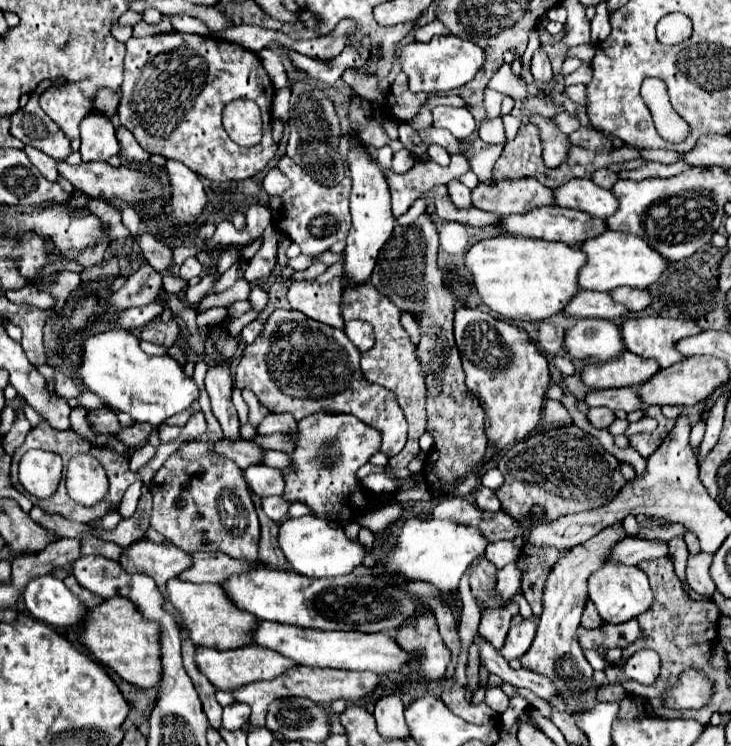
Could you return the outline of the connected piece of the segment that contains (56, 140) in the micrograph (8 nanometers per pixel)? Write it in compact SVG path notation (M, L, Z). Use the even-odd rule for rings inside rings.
M38 91L30 97L22 111L12 113L12 137L20 139L24 145L32 145L56 161L66 159L70 149L70 139L62 133L62 129L42 111L38 103Z

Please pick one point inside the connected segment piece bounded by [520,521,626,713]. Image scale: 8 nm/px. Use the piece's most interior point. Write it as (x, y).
(555, 652)

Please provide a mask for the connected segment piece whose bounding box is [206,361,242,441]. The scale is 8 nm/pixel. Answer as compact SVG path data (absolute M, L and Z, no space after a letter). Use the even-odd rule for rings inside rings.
M218 363L208 369L206 373L206 391L212 403L212 413L222 425L224 439L228 441L240 441L240 423L236 409L232 405L232 377L230 377L230 365Z

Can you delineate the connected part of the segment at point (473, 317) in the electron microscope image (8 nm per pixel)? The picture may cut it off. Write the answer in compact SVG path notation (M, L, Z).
M458 307L454 313L454 339L462 357L468 389L478 397L486 411L486 435L498 447L508 449L512 443L526 439L540 423L550 369L536 343L526 331L494 319L480 309Z

